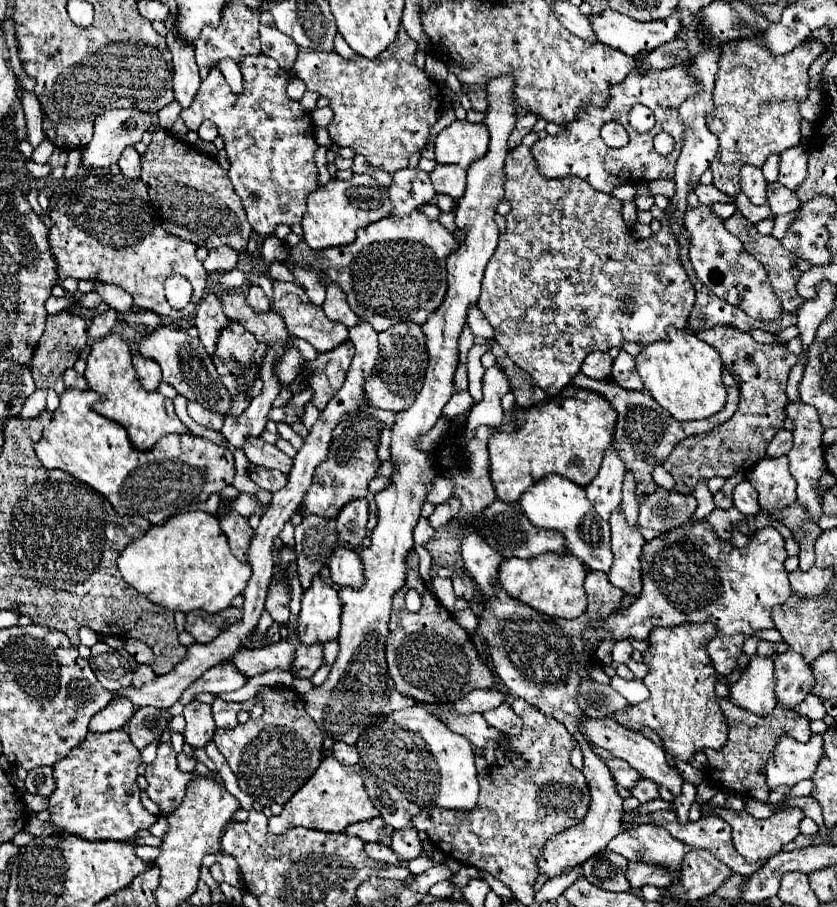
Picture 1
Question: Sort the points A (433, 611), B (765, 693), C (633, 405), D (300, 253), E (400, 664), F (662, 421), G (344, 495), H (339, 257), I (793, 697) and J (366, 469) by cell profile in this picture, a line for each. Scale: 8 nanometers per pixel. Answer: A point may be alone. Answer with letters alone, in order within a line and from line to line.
A E
B
C F
D H
G J
I

